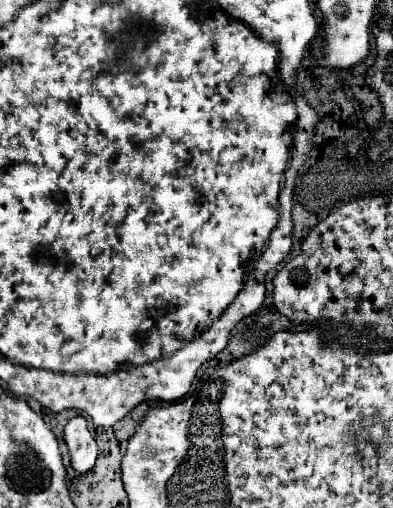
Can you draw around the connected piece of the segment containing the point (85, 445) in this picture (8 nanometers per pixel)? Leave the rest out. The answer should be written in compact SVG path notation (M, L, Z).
M83 416L71 418L63 430L63 440L71 454L71 466L77 472L89 472L97 460L97 442Z

